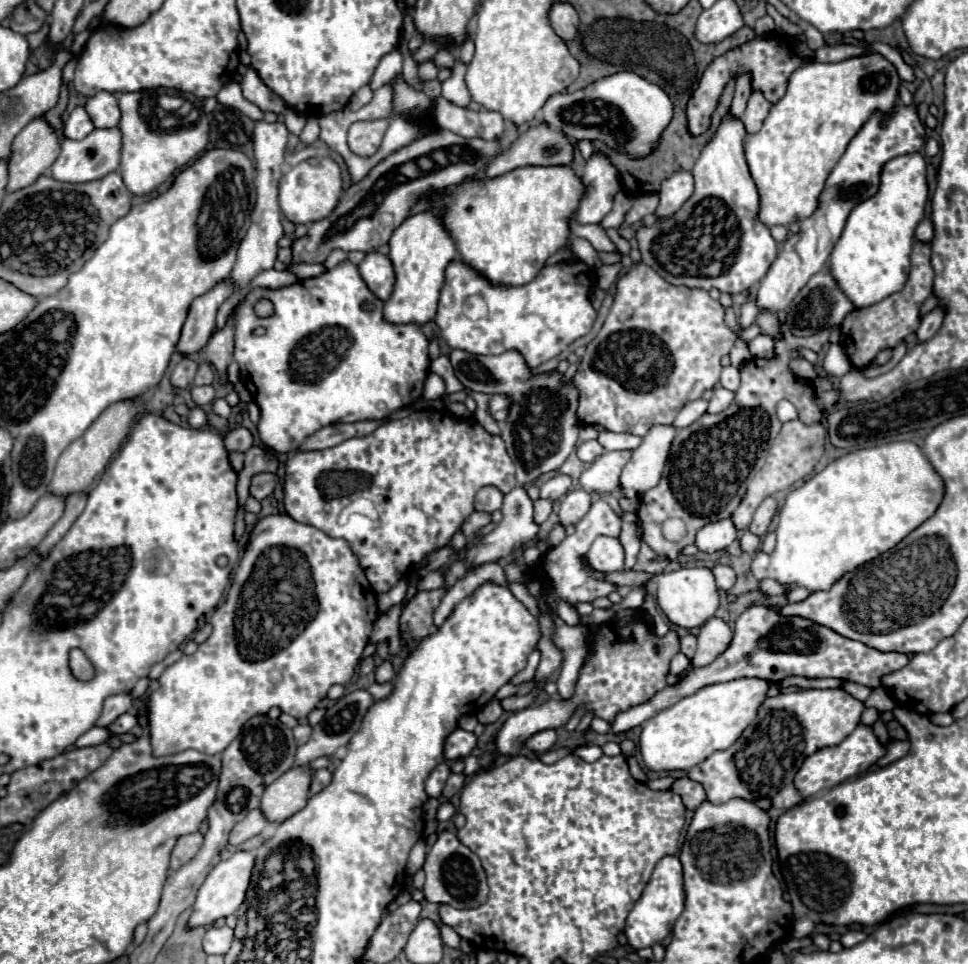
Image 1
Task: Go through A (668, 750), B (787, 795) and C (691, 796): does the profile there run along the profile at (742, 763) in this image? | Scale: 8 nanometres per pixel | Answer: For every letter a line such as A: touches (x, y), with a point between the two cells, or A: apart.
A: touches (726, 748)
B: touches (781, 789)
C: touches (699, 784)

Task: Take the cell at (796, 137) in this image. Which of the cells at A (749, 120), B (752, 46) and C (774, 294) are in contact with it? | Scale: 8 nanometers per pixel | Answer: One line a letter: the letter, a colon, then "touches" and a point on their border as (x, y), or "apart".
A: touches (763, 121)
B: touches (786, 84)
C: touches (837, 163)

